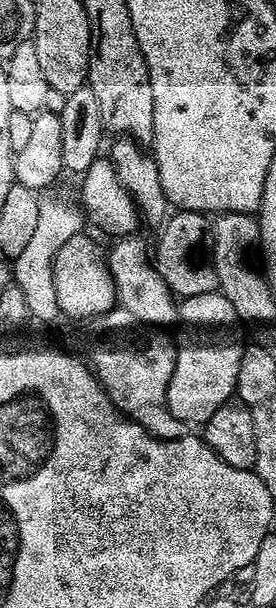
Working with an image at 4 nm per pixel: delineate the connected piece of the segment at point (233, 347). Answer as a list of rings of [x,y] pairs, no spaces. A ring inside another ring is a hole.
[[[218,290],[183,299],[178,308],[183,331],[175,341],[175,365],[166,390],[166,404],[173,417],[188,425],[202,425],[236,392],[245,340],[242,324],[229,299]]]

